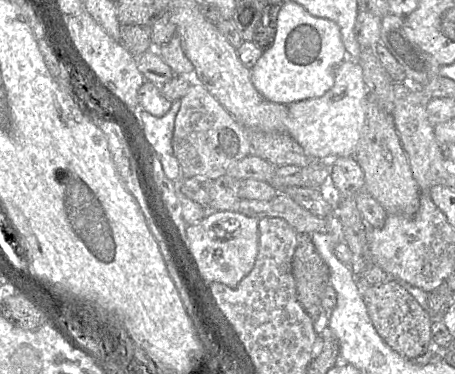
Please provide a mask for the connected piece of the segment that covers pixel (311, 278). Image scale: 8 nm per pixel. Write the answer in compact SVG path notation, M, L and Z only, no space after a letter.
M297 233L293 276L298 301L314 321L323 311L321 301L323 291L329 285L329 268L314 246L310 234Z

